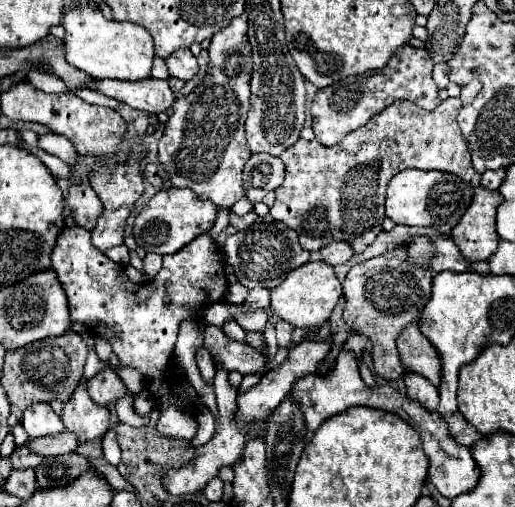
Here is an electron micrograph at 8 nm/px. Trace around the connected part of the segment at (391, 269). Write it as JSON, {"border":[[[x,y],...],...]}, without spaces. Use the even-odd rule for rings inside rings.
{"border":[[[401,247],[391,249],[365,263],[353,265],[347,273],[347,279],[343,283],[343,319],[349,329],[363,333],[371,341],[375,373],[385,381],[395,381],[405,375],[405,369],[397,355],[395,339],[411,321],[419,321],[419,315],[431,295],[431,281],[433,273],[429,269],[407,263],[405,251],[401,251]]]}

